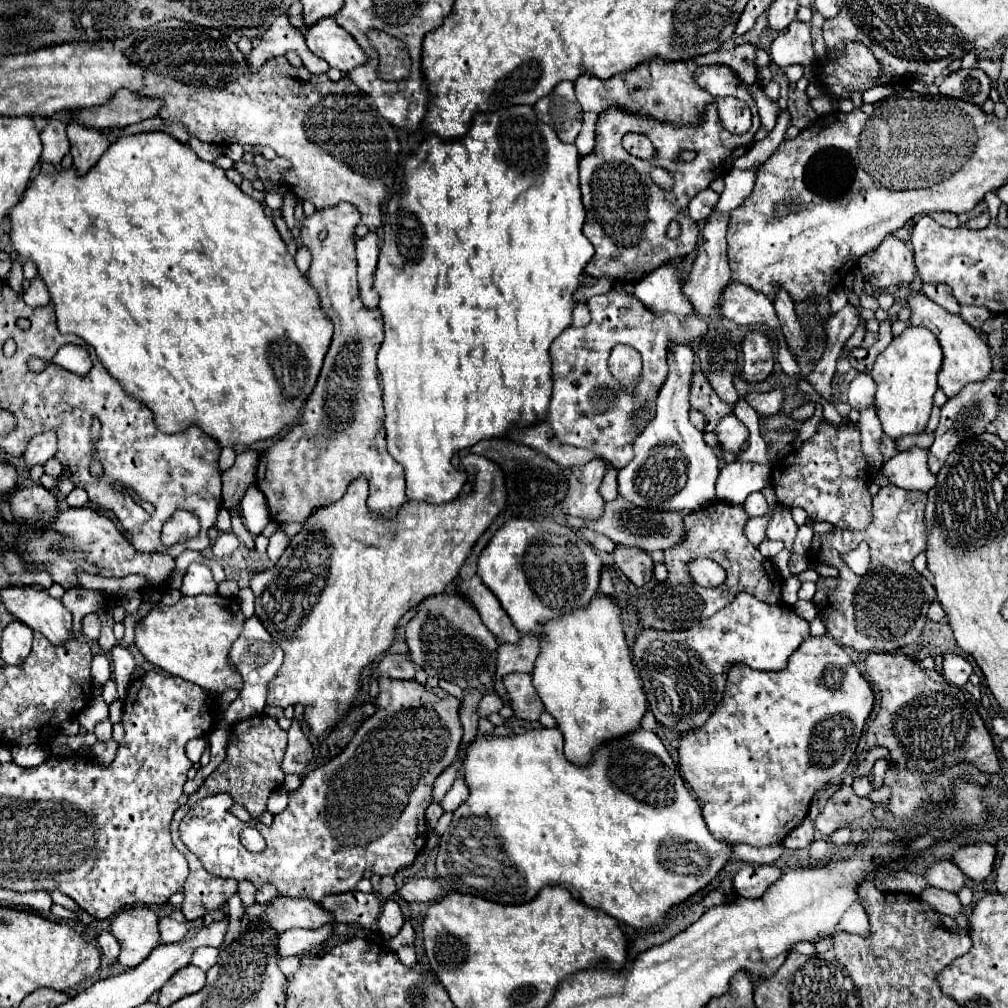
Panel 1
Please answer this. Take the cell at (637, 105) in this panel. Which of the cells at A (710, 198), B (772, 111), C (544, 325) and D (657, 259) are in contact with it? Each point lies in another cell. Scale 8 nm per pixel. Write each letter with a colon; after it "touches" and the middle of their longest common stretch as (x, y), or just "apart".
A: apart
B: touches (744, 80)
C: touches (577, 149)
D: touches (640, 114)

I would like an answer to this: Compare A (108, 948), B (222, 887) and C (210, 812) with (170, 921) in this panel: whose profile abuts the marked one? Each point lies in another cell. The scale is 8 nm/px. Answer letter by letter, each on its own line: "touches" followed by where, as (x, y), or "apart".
A: apart
B: touches (187, 917)
C: apart

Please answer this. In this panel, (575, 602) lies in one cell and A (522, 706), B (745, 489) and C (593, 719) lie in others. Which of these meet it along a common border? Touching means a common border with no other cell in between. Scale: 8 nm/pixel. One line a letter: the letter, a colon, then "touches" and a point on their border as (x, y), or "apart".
A: apart
B: apart
C: touches (565, 613)

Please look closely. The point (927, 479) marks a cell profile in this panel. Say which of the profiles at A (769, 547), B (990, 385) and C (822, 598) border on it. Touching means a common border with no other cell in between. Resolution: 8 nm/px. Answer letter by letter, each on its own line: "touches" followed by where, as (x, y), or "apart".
A: apart
B: touches (928, 465)
C: touches (907, 489)

